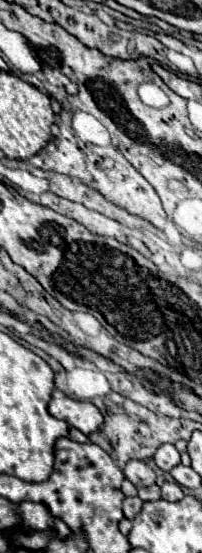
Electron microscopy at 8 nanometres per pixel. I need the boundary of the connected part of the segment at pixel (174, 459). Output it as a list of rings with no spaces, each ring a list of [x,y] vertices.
[[[163,444],[155,456],[153,456],[155,464],[163,470],[163,472],[169,472],[173,466],[177,466],[181,462],[181,454],[177,452],[177,448],[173,444]]]

